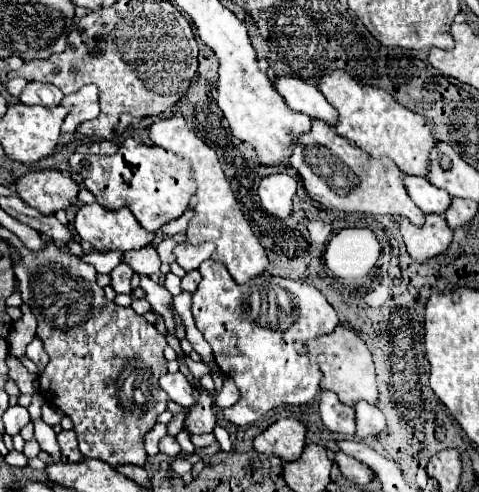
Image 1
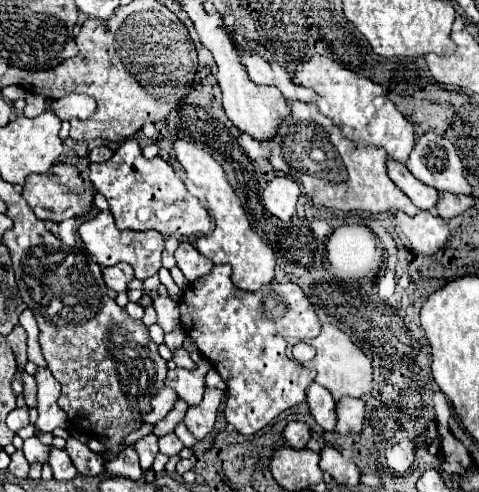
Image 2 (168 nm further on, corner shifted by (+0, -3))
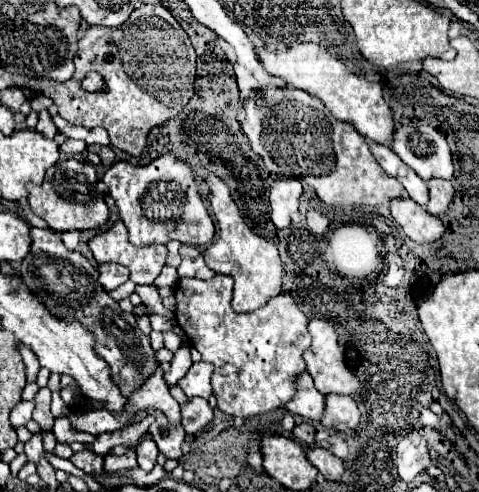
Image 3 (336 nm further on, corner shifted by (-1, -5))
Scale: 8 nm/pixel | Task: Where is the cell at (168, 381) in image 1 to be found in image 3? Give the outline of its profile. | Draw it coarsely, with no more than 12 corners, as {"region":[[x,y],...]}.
{"region":[[197,362],[177,382],[187,394],[209,398],[213,364]]}

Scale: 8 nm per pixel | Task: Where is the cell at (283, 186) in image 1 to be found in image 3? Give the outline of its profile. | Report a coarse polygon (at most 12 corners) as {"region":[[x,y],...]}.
{"region":[[277,180],[270,188],[270,220],[287,228],[299,208],[301,182]]}

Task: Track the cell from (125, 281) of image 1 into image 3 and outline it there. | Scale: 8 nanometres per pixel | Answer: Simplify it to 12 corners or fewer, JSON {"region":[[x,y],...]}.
{"region":[[113,262],[99,266],[107,292],[129,280],[129,270]]}

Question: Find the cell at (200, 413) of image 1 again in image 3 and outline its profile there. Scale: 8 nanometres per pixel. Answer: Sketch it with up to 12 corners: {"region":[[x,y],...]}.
{"region":[[205,398],[181,406],[183,428],[197,434],[213,420]]}

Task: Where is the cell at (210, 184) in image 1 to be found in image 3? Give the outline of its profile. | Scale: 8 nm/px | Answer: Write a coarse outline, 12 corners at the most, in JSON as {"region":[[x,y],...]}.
{"region":[[209,174],[219,238],[207,266],[235,280],[231,306],[253,312],[281,292],[277,246],[245,224]]}

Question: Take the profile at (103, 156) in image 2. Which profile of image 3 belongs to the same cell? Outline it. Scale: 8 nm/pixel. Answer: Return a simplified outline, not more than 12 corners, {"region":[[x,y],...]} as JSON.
{"region":[[89,146],[89,152],[99,154],[105,166],[115,162],[115,154],[109,146]]}

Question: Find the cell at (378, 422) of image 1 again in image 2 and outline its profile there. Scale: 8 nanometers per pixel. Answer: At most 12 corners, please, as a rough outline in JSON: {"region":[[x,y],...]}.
{"region":[[358,398],[336,402],[336,432],[360,434],[366,404]]}

